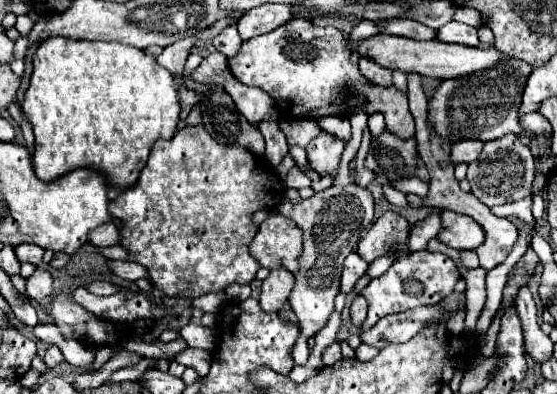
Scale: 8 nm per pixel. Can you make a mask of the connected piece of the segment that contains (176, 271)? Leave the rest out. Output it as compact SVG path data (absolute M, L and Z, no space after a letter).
M203 124L183 126L171 140L157 140L137 184L109 204L111 214L123 220L121 246L127 248L129 260L145 266L151 282L167 296L195 298L211 290L225 290L233 282L249 284L259 270L259 264L247 252L257 232L251 216L261 208L275 208L283 200L281 178L259 168L257 158L249 150L219 144Z

